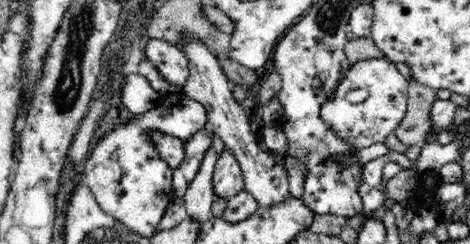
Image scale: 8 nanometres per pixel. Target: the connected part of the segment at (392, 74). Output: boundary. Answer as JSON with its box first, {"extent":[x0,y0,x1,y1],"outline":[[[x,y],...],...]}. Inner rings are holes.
{"extent":[321,57,408,150],"outline":[[[374,57],[351,64],[348,72],[342,77],[333,97],[321,106],[321,119],[329,125],[332,132],[349,144],[351,150],[360,150],[372,144],[378,144],[395,132],[396,127],[405,118],[408,107],[408,81],[390,59]],[[354,88],[365,88],[369,92],[366,98],[346,98],[347,92]],[[358,100],[358,102],[354,102]]]}

